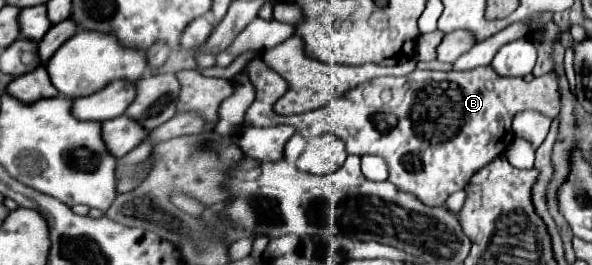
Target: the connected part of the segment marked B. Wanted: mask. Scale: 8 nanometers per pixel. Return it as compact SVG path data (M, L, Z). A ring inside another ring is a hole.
M259 58L251 60L247 70L257 88L257 98L245 112L245 124L291 124L301 134L293 134L293 138L285 144L285 156L283 154L281 159L284 166L297 168L297 160L303 152L307 152L311 138L321 134L337 134L339 137L335 135L335 138L345 140L347 152L351 154L383 156L389 164L389 182L393 182L399 190L417 194L417 198L421 198L421 202L427 206L443 206L453 192L463 190L469 184L471 176L479 168L501 154L503 130L505 148L509 146L513 140L511 122L517 112L533 108L549 118L555 118L561 110L559 76L555 72L527 82L523 78L499 76L491 66L479 66L467 72L415 70L405 78L375 78L347 90L343 96L329 100L317 110L281 116L273 112L270 97L281 97L287 91L288 83ZM395 90L403 94L401 104L387 104L389 92Z

